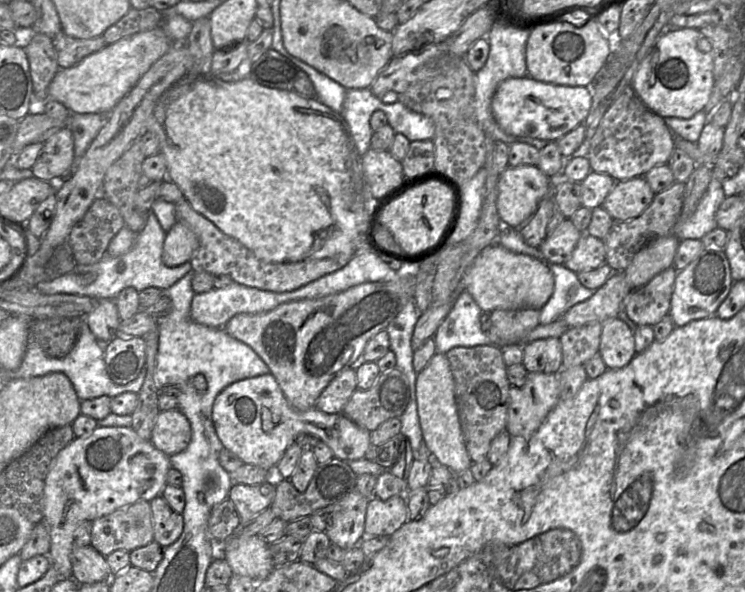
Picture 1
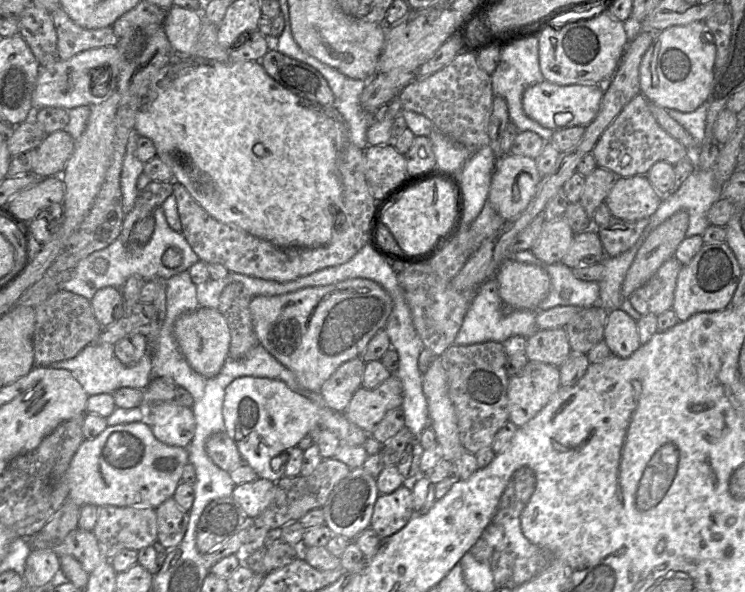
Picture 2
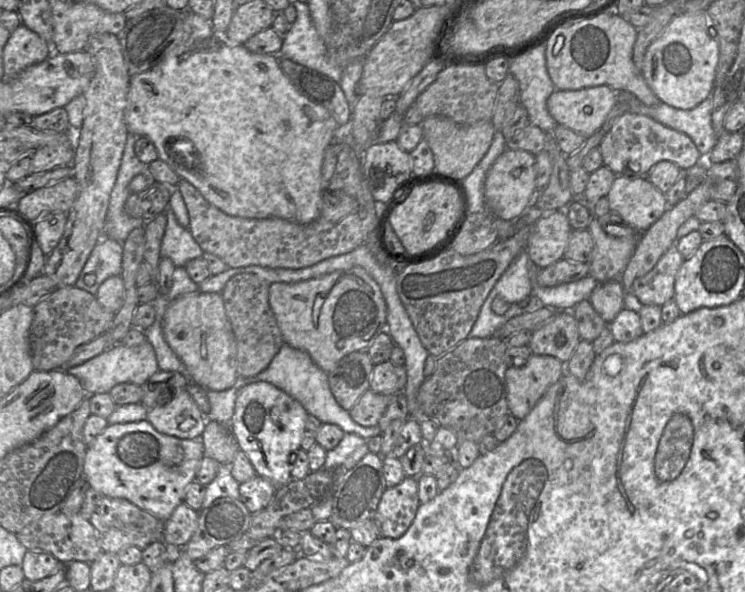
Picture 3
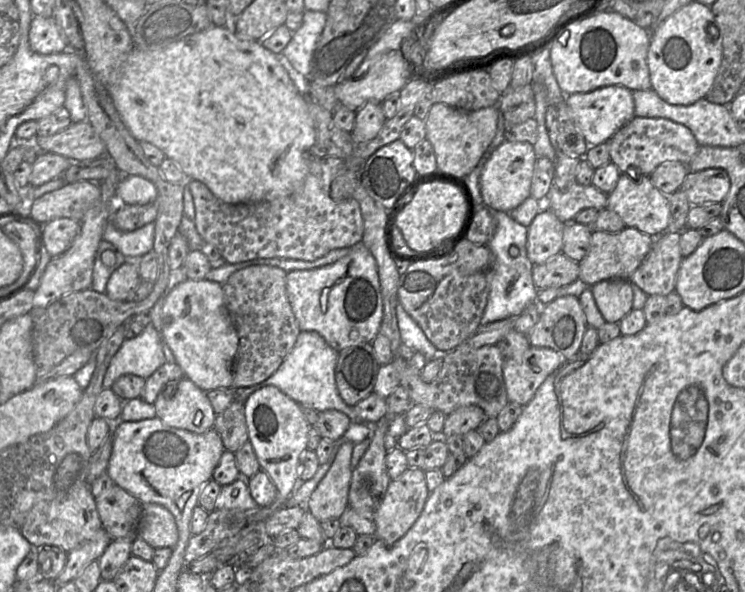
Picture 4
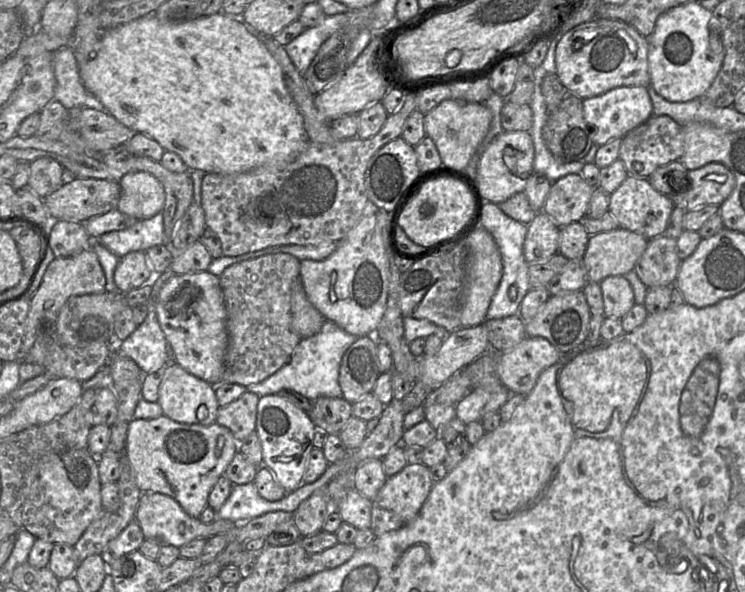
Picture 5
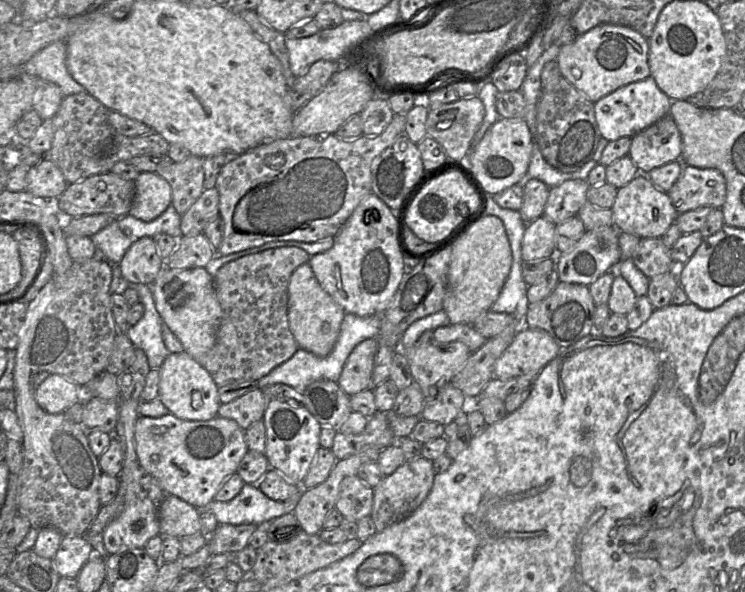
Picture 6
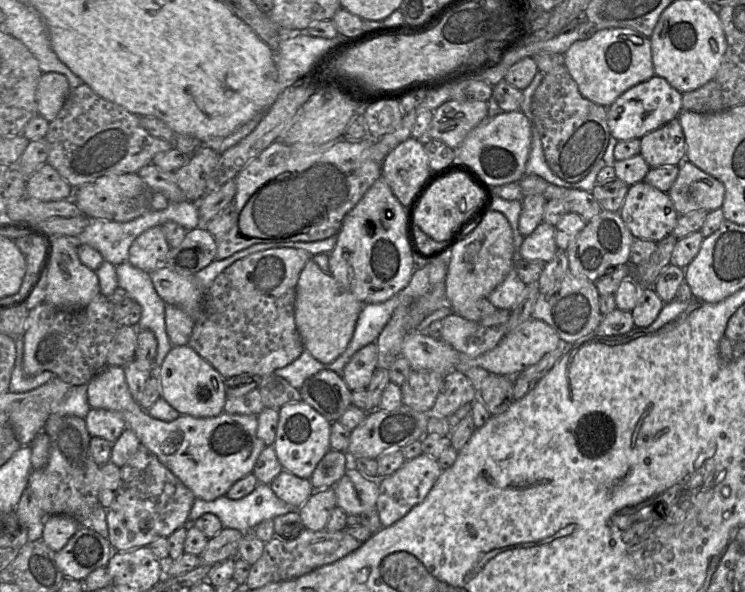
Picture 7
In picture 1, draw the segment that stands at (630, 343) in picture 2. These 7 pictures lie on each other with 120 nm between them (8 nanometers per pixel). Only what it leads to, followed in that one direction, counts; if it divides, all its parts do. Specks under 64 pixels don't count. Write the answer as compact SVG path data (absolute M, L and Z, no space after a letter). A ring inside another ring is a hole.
M619 317L602 323L599 353L608 369L623 368L636 355L634 333Z

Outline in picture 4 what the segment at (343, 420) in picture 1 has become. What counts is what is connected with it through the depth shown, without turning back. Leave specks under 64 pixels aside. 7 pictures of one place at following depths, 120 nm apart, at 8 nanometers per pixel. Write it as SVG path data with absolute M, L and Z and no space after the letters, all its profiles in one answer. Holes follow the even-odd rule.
M265 386L252 393L244 401L244 408L248 441L253 446L260 468L275 484L278 499L288 499L300 482L300 454L307 449L311 426L301 406L275 386Z

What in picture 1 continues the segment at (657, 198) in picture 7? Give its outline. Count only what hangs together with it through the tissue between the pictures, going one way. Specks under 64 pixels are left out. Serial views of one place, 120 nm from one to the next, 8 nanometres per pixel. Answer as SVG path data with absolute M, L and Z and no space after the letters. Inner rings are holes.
M644 177L616 181L602 207L614 221L629 221L640 216L655 195Z

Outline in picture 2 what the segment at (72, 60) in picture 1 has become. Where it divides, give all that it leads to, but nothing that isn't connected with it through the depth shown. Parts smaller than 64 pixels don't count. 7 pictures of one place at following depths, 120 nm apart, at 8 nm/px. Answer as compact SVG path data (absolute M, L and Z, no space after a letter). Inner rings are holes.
M60 7L51 13L57 34L57 57L67 60L85 50L116 46L119 38L112 26L98 29L86 29L77 25Z

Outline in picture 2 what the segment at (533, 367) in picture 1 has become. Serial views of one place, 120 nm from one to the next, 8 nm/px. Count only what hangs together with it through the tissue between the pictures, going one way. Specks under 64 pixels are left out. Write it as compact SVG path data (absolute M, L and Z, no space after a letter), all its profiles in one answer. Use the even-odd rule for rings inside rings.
M564 328L543 329L527 338L524 352L529 361L560 367L571 348Z

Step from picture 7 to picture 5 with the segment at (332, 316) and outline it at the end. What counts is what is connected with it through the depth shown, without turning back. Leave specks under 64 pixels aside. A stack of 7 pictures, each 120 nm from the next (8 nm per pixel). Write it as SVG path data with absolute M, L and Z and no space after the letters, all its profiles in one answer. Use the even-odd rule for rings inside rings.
M297 278L291 290L292 327L301 338L317 334L326 319L307 299L300 278Z

